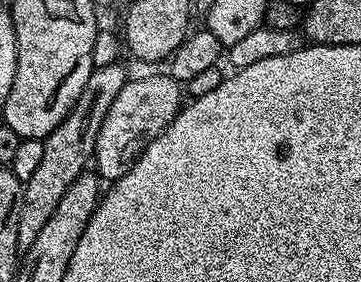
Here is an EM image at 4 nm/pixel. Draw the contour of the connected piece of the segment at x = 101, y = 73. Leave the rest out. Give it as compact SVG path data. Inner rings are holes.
M123 63L92 69L89 83L85 83L69 115L65 115L65 119L61 119L58 127L43 141L41 163L37 163L37 171L29 175L21 189L17 223L17 243L20 250L26 251L33 243L33 239L37 239L37 234L41 232L41 227L45 227L49 215L57 211L61 195L65 195L65 191L69 191L71 184L88 168L95 155L97 131L101 131L101 123L105 123L105 115L109 112L109 107L113 107L113 99L128 80L129 72L127 73Z

